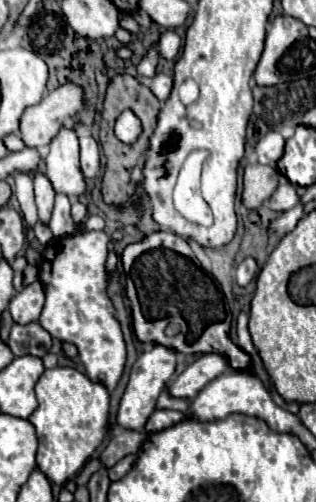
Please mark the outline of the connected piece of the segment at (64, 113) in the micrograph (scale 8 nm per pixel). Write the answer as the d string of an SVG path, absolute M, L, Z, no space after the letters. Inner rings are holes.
M64 84L46 94L40 104L26 108L18 134L28 148L44 148L56 136L58 128L82 108L82 90L76 84Z

